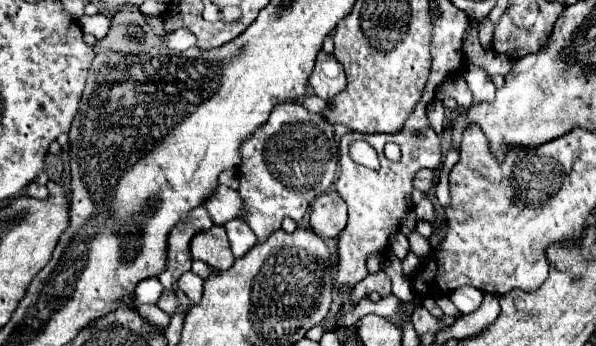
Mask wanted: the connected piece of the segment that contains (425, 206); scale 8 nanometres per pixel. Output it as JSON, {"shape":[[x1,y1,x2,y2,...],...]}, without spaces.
{"shape":[[423,198,423,200,417,204,417,218,431,222,433,216,435,216,435,208,433,208,431,200,429,200,429,198]]}

